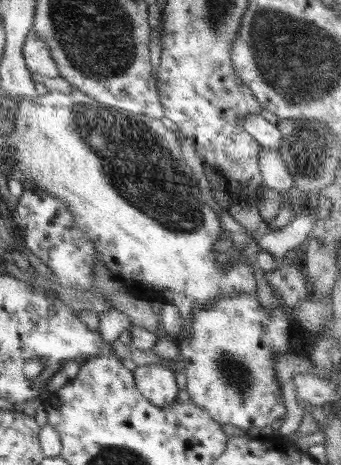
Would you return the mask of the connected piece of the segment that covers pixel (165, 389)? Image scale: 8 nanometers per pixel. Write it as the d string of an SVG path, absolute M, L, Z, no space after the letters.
M148 364L133 371L135 386L142 396L161 408L177 401L179 389L175 372L164 364Z

